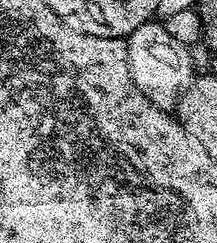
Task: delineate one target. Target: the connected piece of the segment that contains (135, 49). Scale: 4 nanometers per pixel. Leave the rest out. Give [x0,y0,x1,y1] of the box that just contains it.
[127,19,195,111]

